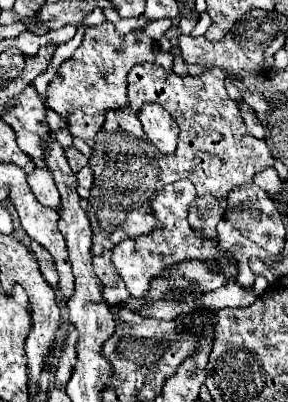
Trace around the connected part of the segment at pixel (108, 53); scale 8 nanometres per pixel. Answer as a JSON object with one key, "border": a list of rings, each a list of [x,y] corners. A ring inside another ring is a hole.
{"border":[[[110,21],[88,27],[80,47],[60,65],[56,77],[50,81],[46,103],[68,121],[72,137],[80,137],[84,143],[94,145],[94,135],[104,123],[104,111],[126,107],[126,75],[136,63],[154,63],[170,71],[172,55],[162,53],[158,43],[142,33],[118,33]]]}

